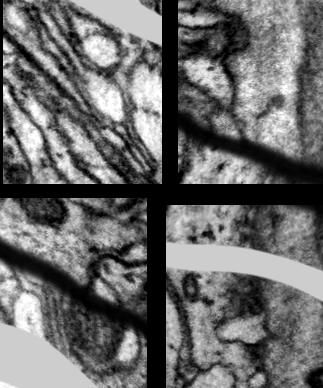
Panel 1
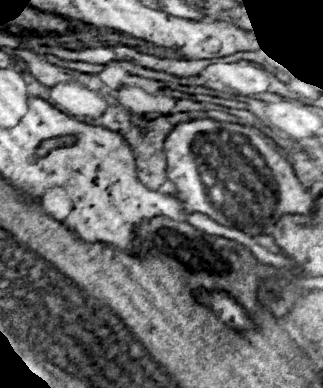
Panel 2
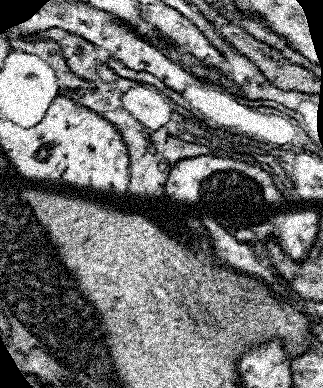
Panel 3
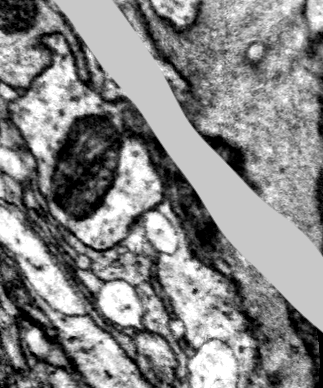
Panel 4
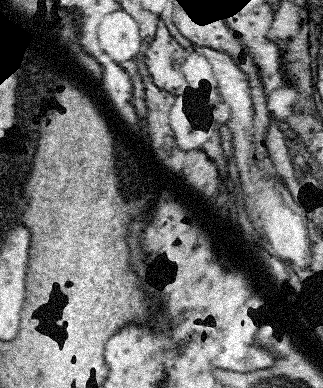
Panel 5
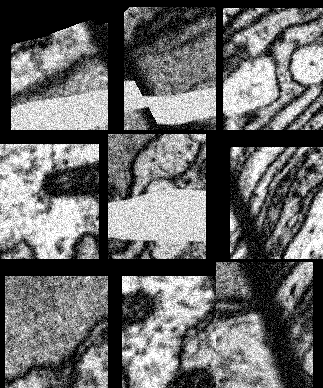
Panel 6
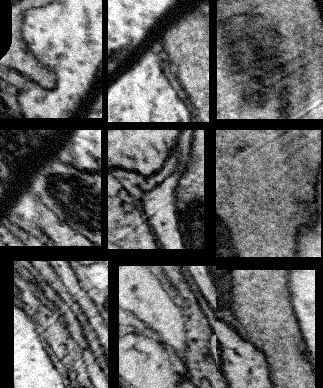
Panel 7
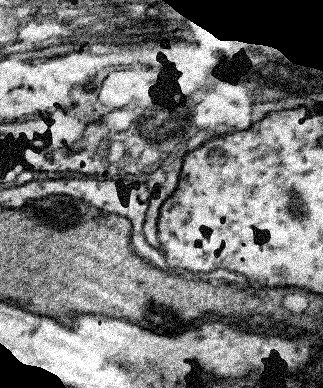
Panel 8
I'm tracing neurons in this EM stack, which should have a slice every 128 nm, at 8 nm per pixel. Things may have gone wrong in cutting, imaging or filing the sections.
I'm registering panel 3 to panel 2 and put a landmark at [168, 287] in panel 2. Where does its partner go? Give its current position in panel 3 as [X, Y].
[146, 251]

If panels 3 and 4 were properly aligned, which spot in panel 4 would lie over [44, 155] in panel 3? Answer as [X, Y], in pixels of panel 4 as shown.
[222, 315]

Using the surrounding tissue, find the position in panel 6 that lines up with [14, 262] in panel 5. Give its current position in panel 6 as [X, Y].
[39, 88]

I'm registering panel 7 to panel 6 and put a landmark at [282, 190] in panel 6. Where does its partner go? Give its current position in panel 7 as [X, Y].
[34, 275]

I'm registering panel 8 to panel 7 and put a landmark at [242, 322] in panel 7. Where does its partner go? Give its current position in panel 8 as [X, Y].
[3, 215]

